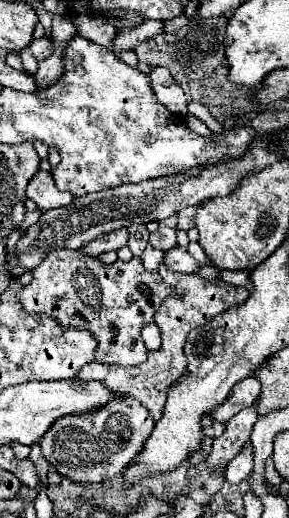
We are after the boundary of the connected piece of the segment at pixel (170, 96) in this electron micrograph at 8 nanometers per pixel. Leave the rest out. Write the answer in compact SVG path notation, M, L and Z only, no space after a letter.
M150 67L148 77L150 77L150 85L152 85L156 99L170 113L174 113L174 115L186 115L188 113L184 91L172 81L170 73L164 67Z

